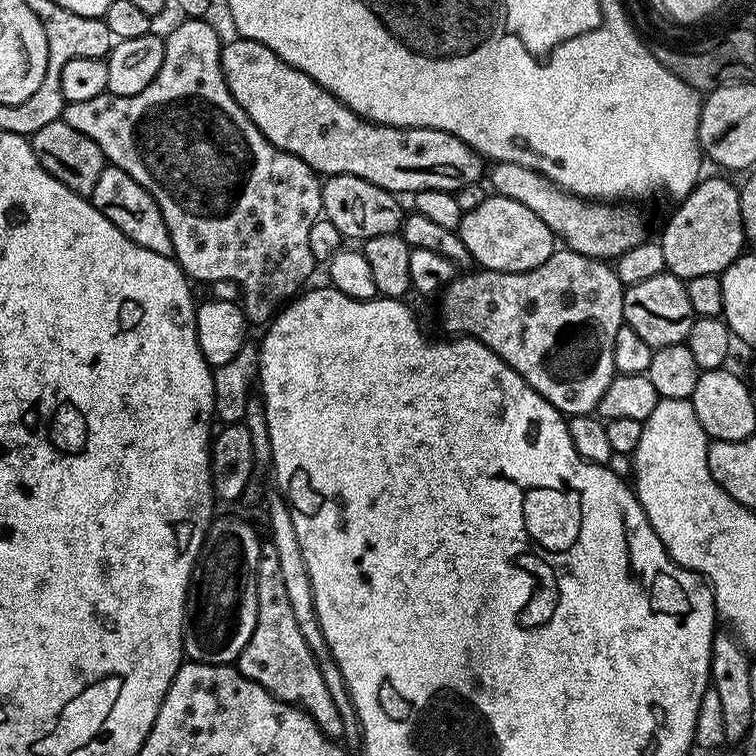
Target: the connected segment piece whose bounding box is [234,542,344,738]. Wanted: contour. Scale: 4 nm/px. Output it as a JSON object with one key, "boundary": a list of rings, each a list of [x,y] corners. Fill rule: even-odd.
{"boundary":[[[270,542],[260,545],[260,561],[256,571],[256,597],[258,598],[258,618],[250,642],[234,661],[240,673],[262,686],[282,702],[300,708],[330,737],[340,738],[344,734],[344,723],[330,690],[326,690],[326,681],[322,679],[322,670],[316,663],[316,655],[306,646],[302,630],[294,619],[294,609],[286,591],[286,581],[282,578],[282,569],[278,562],[278,550]]]}

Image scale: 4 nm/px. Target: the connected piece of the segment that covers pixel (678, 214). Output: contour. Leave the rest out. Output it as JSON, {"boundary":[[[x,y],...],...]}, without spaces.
{"boundary":[[[720,176],[701,179],[693,187],[691,194],[675,205],[672,217],[664,224],[664,233],[658,236],[662,246],[662,255],[666,257],[666,269],[678,279],[687,282],[690,278],[702,278],[702,274],[719,276],[745,251],[746,237],[742,230],[742,210],[738,206],[739,187]]]}

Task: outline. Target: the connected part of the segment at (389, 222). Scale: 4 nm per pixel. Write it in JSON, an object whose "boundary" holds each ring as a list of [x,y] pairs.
{"boundary":[[[350,174],[329,176],[323,181],[322,194],[323,219],[334,222],[338,226],[341,237],[357,242],[370,238],[378,238],[378,234],[397,234],[402,228],[402,211],[395,195],[387,192],[382,186],[374,186],[374,182],[366,182],[366,178],[354,178]]]}

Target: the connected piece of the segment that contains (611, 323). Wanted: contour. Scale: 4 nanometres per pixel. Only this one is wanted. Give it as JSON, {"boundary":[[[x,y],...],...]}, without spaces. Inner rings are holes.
{"boundary":[[[556,250],[549,260],[542,262],[542,266],[538,266],[529,272],[489,272],[487,270],[475,270],[469,276],[457,275],[448,284],[445,284],[439,293],[440,300],[440,320],[444,323],[445,333],[459,334],[464,338],[471,338],[482,342],[490,350],[494,350],[494,354],[498,354],[498,358],[502,358],[502,362],[506,362],[513,370],[518,373],[527,384],[530,385],[538,394],[542,394],[542,398],[546,398],[546,402],[550,402],[565,417],[571,418],[578,415],[593,415],[599,409],[602,402],[602,394],[606,394],[606,386],[610,386],[610,382],[618,373],[614,366],[614,338],[618,335],[618,330],[624,324],[624,290],[625,285],[620,283],[616,276],[615,267],[611,263],[595,260],[589,256],[583,256],[577,252],[569,252],[567,250]]]}

